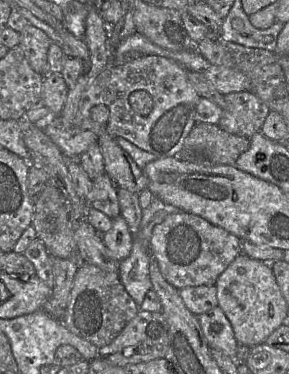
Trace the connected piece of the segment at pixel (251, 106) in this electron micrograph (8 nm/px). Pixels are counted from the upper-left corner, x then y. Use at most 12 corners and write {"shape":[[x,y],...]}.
{"shape":[[251,91],[225,95],[218,126],[251,138],[271,110]]}

